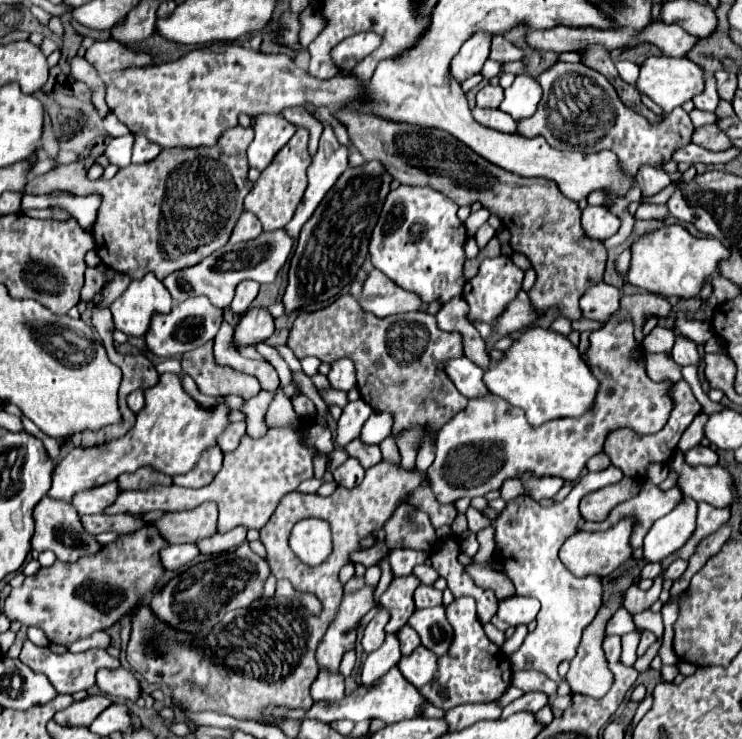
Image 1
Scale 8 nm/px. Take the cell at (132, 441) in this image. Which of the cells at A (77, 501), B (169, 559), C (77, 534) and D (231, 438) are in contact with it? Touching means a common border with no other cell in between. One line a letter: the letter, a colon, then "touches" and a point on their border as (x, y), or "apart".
A: touches (89, 487)
B: apart
C: touches (56, 499)
D: touches (223, 433)

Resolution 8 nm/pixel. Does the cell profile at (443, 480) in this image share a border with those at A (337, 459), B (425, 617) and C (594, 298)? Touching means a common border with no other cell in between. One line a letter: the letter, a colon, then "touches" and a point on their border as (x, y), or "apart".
A: apart
B: apart
C: touches (611, 315)

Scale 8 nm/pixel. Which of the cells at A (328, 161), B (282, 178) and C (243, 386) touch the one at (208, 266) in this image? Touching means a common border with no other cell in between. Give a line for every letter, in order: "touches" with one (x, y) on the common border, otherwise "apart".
A: touches (289, 233)
B: touches (274, 228)
C: apart

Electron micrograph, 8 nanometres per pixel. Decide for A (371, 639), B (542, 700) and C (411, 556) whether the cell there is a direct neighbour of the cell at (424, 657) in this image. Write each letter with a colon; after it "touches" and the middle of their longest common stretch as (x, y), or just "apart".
A: apart
B: apart
C: apart

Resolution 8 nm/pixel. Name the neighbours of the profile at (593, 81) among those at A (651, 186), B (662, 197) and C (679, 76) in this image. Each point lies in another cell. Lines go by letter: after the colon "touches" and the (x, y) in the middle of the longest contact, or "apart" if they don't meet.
A: touches (648, 165)
B: apart
C: touches (672, 110)

